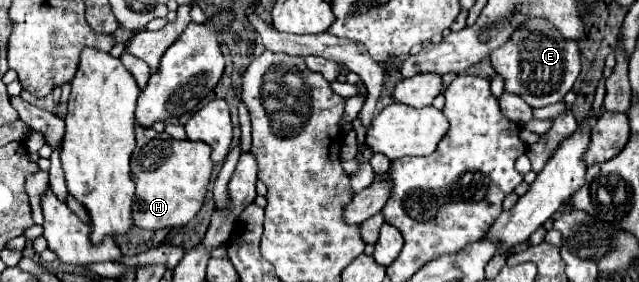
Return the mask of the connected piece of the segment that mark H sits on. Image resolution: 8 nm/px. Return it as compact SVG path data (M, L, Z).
M137 128L137 132L137 148L131 156L131 176L135 182L133 224L147 230L185 226L201 210L213 170L211 148L205 142L191 140L163 142L145 128Z

